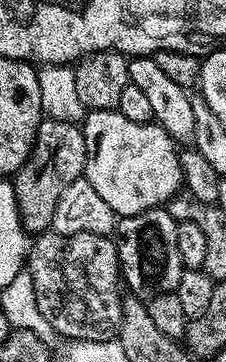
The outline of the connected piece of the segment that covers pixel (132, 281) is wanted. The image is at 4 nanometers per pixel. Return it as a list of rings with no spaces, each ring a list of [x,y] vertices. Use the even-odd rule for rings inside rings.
[[[167,208],[147,209],[138,215],[121,217],[114,230],[120,256],[120,275],[127,292],[147,303],[163,293],[174,293],[184,274],[182,255],[178,255],[178,227]]]

